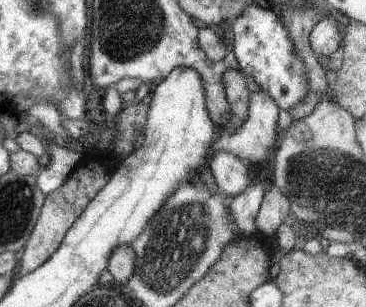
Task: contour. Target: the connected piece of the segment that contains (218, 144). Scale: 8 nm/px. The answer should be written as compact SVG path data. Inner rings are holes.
M260 89L248 93L247 109L247 119L236 129L238 133L234 133L234 135L231 136L225 134L217 135L211 143L211 152L226 151L226 153L232 153L234 157L238 157L238 159L242 159L242 161L246 163L259 165L270 155L271 150L274 148L272 143L276 143L278 139L278 110L276 103L270 99L270 95L266 95L266 93Z

